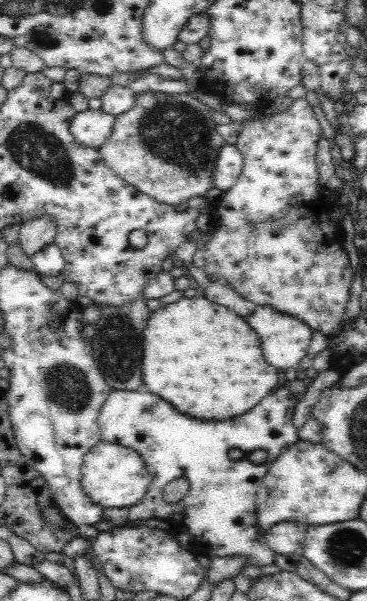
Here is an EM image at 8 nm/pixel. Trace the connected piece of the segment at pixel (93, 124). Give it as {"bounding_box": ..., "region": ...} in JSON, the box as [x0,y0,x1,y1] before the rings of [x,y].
{"bounding_box":[69,109,115,149],"region":[[[87,109],[75,114],[70,120],[69,129],[76,142],[96,149],[108,140],[114,122],[115,117],[102,109]]]}

